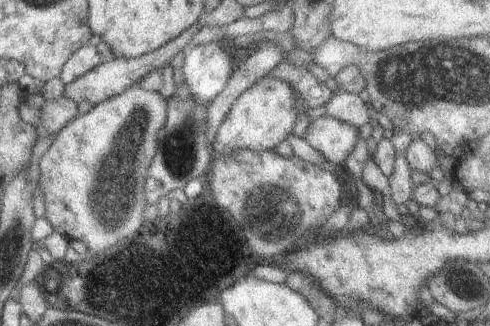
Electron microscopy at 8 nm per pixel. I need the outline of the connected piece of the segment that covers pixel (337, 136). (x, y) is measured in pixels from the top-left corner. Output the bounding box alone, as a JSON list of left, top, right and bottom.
[302,113,358,171]

